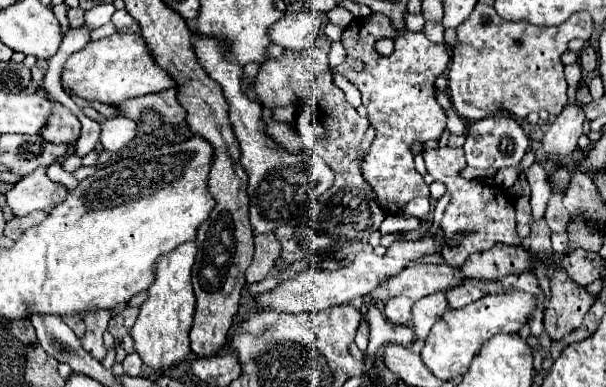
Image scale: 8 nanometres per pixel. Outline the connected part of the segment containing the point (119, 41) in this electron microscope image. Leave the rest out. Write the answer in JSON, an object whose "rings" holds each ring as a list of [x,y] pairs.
{"rings":[[[118,32],[74,52],[62,70],[62,84],[76,96],[92,102],[118,102],[176,86],[176,82],[172,82],[156,62],[152,62],[152,54],[148,54],[148,46],[144,46],[144,38],[140,38],[140,34]]]}

